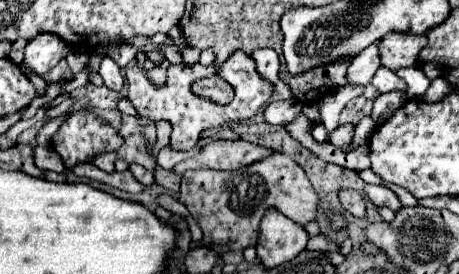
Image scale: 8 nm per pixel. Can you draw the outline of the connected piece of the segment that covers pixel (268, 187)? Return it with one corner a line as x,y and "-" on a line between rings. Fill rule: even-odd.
276,153
260,163
240,167
236,171
196,169
182,175
180,203
184,203
194,221
204,231
204,245
224,255
226,251
238,251
252,247
258,241
258,225
266,209
276,207
292,221
306,225
316,219
320,207
320,195
310,185
304,169
288,155

